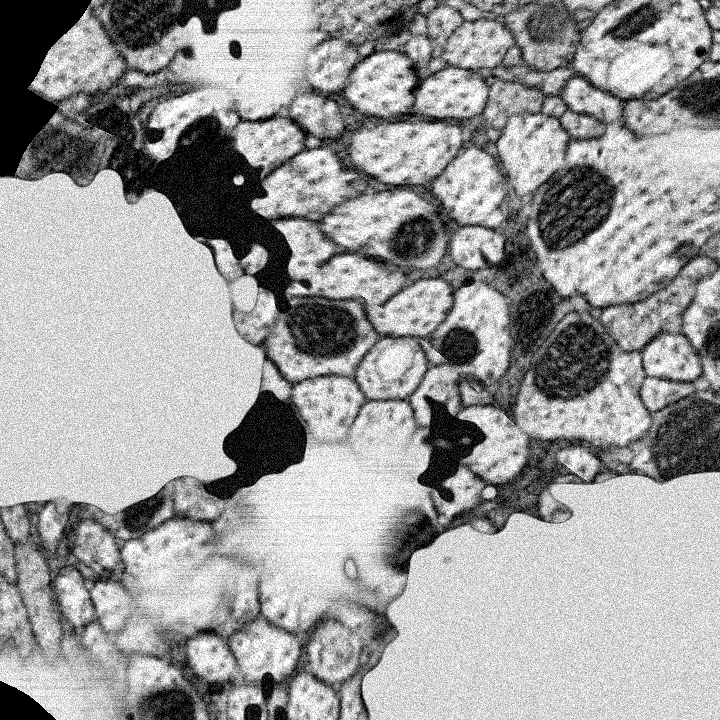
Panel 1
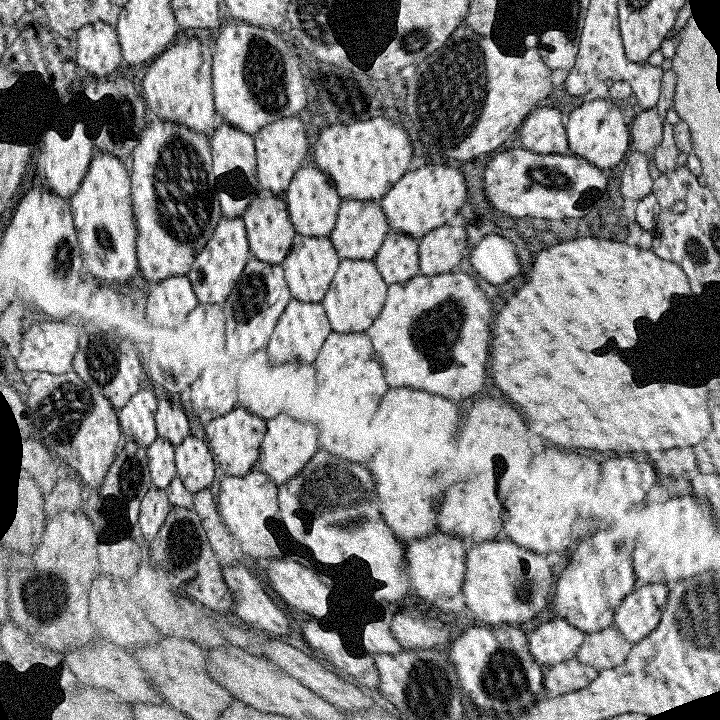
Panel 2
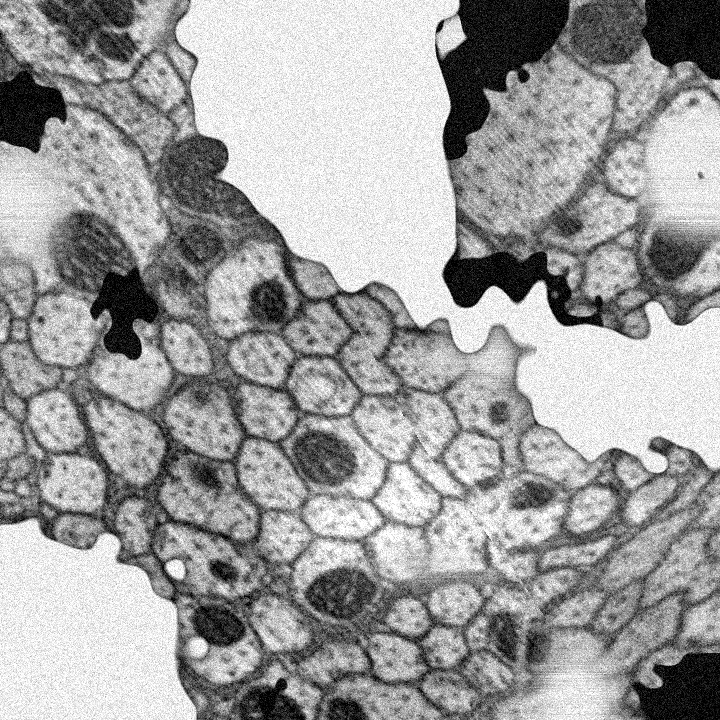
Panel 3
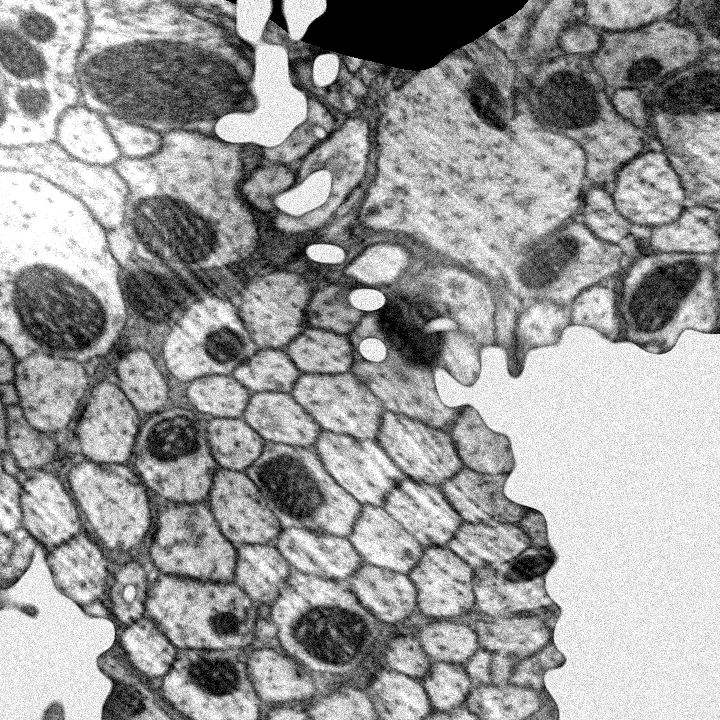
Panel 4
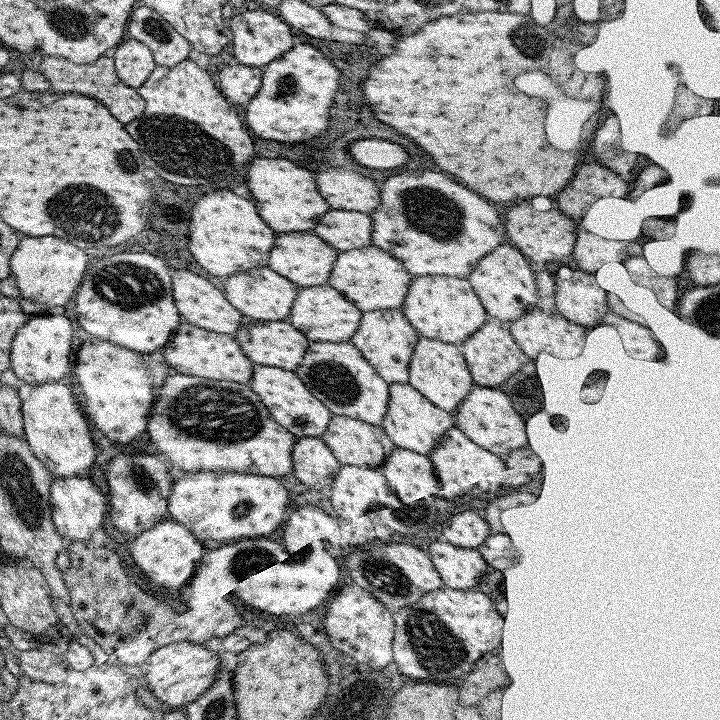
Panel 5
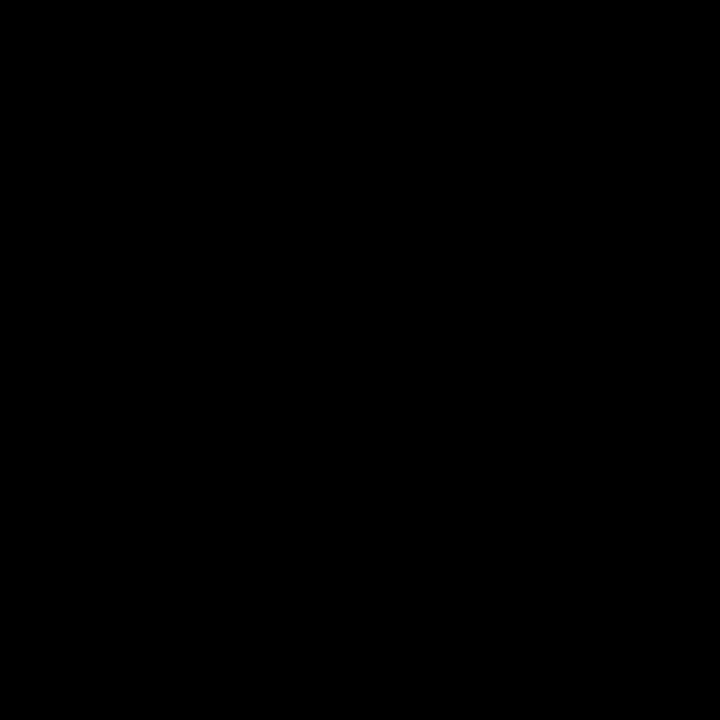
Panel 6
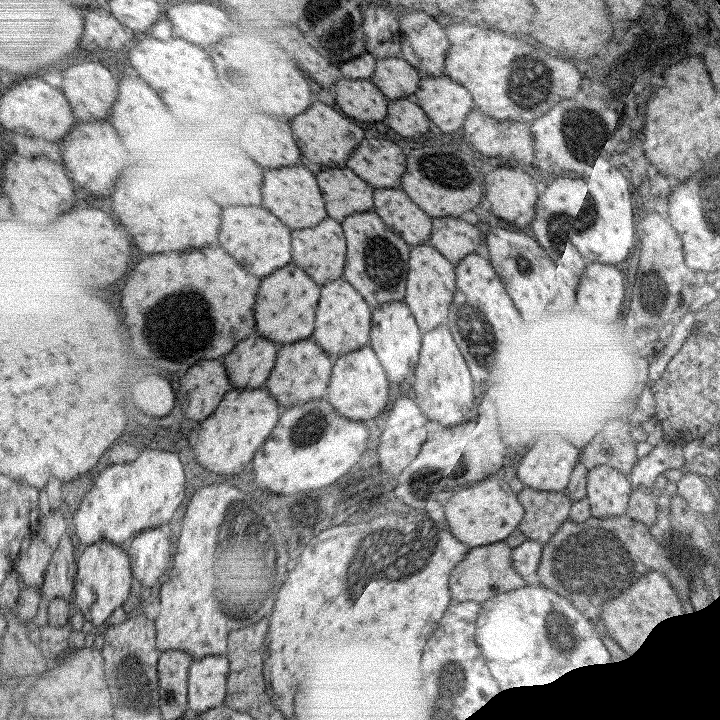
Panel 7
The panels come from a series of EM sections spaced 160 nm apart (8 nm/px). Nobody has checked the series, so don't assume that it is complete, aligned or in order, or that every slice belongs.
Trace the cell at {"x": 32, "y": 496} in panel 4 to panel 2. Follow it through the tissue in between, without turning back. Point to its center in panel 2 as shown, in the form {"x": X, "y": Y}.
{"x": 195, "y": 0}

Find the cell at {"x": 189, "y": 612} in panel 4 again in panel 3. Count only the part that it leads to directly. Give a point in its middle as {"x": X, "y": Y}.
{"x": 200, "y": 564}

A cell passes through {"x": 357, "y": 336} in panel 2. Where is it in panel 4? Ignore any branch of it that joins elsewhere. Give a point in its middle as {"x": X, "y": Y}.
{"x": 422, "y": 455}

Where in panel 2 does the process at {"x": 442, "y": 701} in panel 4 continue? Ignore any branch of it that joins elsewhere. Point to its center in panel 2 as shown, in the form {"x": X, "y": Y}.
{"x": 160, "y": 456}

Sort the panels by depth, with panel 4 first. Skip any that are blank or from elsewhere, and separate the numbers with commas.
4, 1, 3, 7, 5, 2

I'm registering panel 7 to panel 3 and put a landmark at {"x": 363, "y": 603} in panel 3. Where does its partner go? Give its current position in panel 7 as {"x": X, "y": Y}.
{"x": 431, "y": 145}

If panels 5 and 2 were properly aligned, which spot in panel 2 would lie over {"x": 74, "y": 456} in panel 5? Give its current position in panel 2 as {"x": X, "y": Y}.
{"x": 129, "y": 57}

